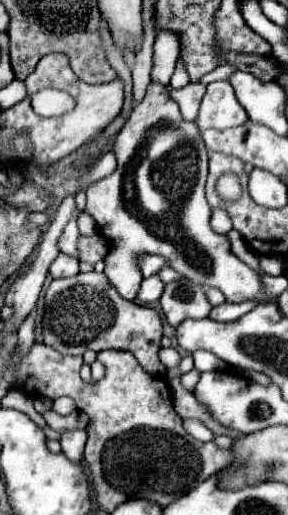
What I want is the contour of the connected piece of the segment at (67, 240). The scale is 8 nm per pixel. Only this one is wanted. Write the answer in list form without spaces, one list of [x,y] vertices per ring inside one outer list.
[[[78,210],[74,212],[74,216],[72,216],[72,220],[70,220],[70,224],[64,228],[64,232],[62,232],[62,236],[60,236],[60,250],[64,252],[64,254],[70,254],[70,256],[74,256],[74,258],[78,258],[78,226],[76,226],[76,218],[78,218]]]

